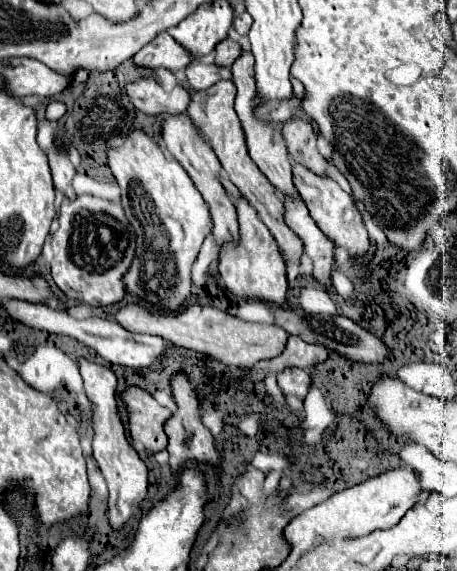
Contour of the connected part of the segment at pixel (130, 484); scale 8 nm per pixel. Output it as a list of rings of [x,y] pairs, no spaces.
[[[79,358],[81,376],[85,384],[85,394],[91,402],[93,418],[93,456],[107,480],[109,488],[109,522],[113,530],[123,528],[123,524],[133,516],[131,506],[139,504],[147,494],[147,466],[139,454],[125,440],[125,428],[117,410],[117,376],[109,366],[97,364],[87,358]]]

